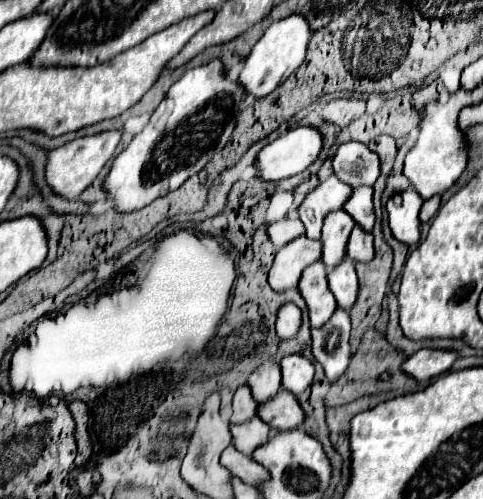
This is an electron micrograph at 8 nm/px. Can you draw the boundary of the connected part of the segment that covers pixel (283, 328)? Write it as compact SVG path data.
M285 303L277 313L275 329L279 339L293 339L301 329L301 309L295 303Z

